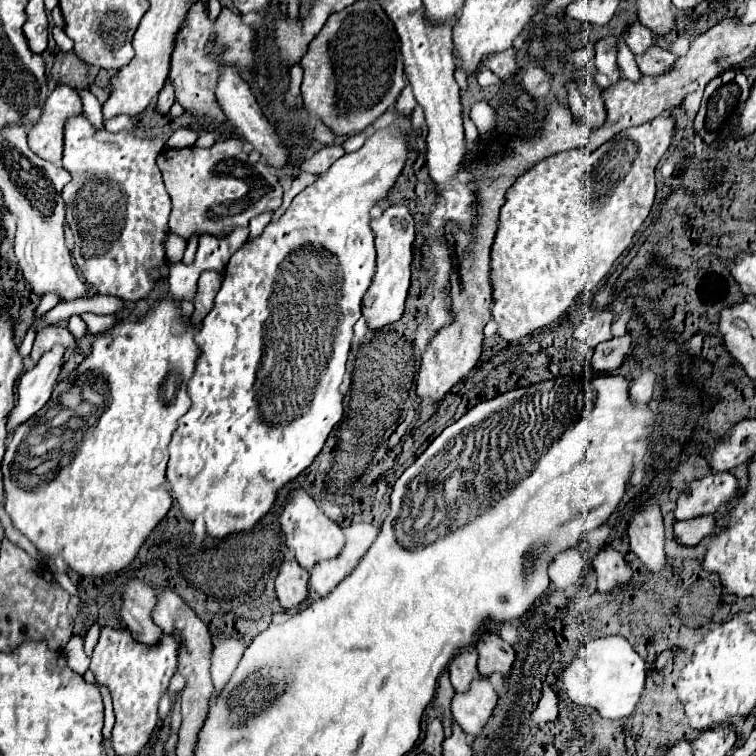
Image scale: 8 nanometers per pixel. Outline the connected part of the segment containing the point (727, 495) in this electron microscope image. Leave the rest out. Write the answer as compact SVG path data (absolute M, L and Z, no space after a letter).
M730 472L708 474L700 480L692 480L688 492L682 492L676 500L674 520L714 514L718 506L728 504L734 496L738 496L738 482Z

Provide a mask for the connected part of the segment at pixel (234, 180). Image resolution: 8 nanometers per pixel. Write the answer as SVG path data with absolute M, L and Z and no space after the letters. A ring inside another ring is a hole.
M226 138L214 142L210 148L168 148L158 156L166 190L172 200L168 226L172 234L188 240L192 234L220 236L232 232L236 226L248 226L248 220L260 212L276 212L282 204L282 188L278 176L268 164L250 162L240 138ZM244 202L238 214L228 214L232 204Z

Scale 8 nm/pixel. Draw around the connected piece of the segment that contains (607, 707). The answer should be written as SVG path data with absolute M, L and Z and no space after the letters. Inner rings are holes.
M604 636L586 642L576 650L572 662L562 672L558 690L562 690L574 704L596 710L602 718L620 720L634 714L638 698L644 692L644 678L646 662L634 648L622 636Z

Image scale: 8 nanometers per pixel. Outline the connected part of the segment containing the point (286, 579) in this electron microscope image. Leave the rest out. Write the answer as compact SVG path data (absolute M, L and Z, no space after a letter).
M282 560L274 580L276 598L282 608L296 608L308 598L308 578L310 572L306 572L296 560Z

